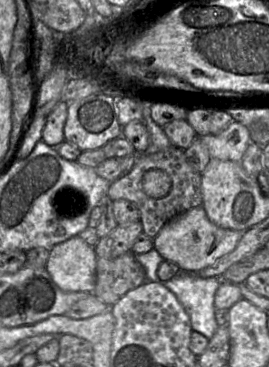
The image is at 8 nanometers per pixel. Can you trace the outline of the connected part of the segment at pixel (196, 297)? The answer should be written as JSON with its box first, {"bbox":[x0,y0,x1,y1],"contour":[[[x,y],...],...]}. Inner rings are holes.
{"bbox":[164,271,219,338],"contour":[[[180,271],[167,281],[164,287],[170,290],[189,316],[192,330],[212,338],[218,325],[215,320],[214,296],[219,288],[219,277],[201,277],[196,272]]]}

